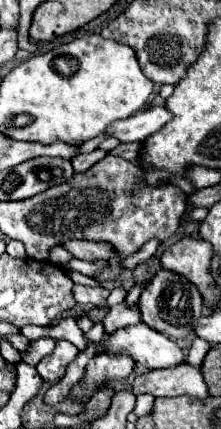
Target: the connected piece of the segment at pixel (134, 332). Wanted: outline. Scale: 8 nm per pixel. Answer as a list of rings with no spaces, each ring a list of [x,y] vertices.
[[[144,323],[118,329],[108,337],[106,349],[126,351],[136,363],[148,369],[164,369],[184,363],[182,349],[172,339]]]

